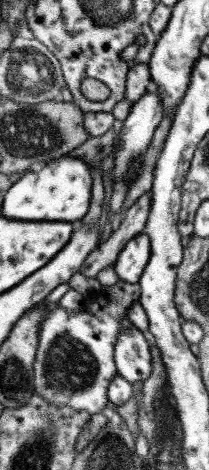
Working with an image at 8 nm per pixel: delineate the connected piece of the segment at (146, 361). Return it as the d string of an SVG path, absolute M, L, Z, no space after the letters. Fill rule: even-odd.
M123 326L114 349L118 375L131 383L146 380L152 372L151 345L138 328Z

